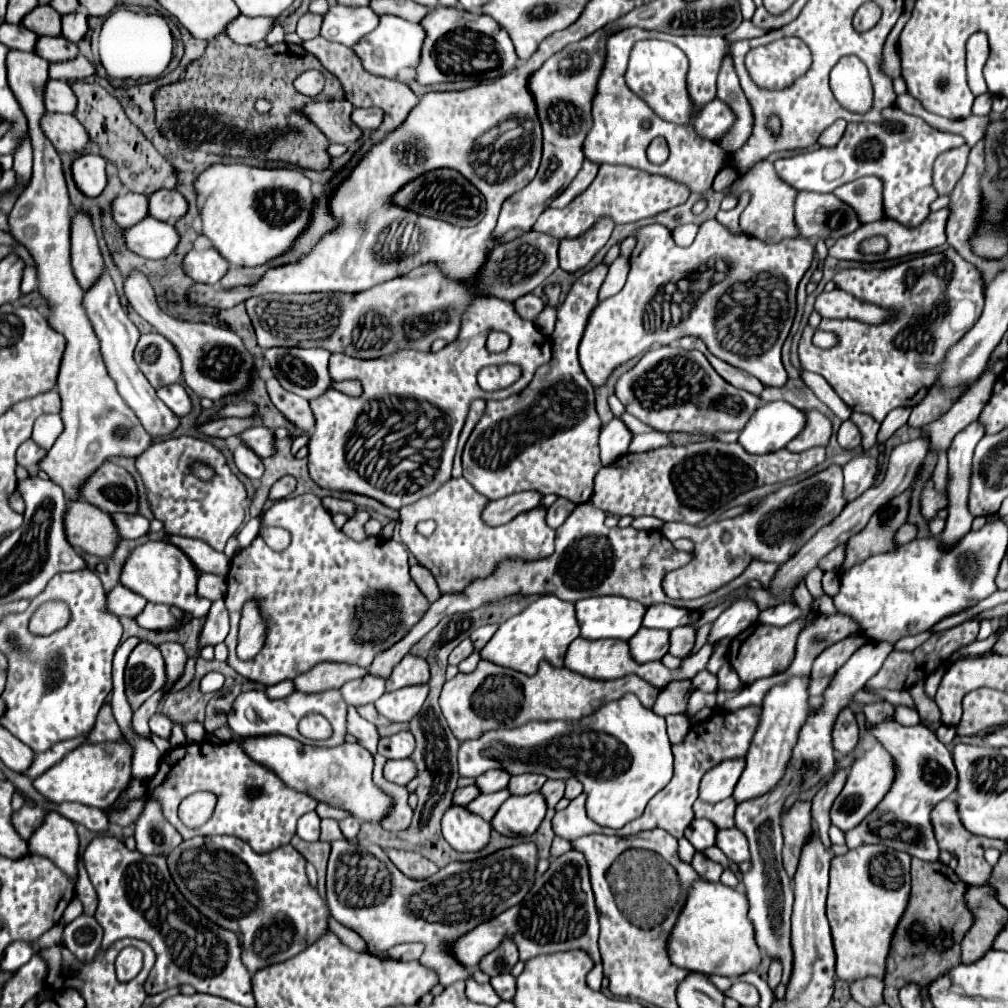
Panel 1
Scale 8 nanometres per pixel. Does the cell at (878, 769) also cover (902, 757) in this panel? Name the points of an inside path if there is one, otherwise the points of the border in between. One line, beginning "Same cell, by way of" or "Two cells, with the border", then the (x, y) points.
Two cells, with the border (862, 821), (889, 793), (889, 788), (892, 788), (893, 780), (896, 776), (893, 757), (879, 744)

